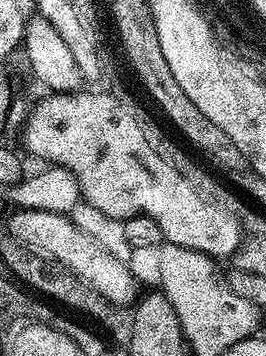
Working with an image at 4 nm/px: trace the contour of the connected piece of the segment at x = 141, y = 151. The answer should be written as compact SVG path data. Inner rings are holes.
M69 92L67 94L49 93L32 110L28 118L28 127L24 130L24 138L28 141L28 150L40 158L49 158L48 162L64 166L77 178L83 201L89 206L106 212L111 218L132 218L136 214L150 216L162 228L165 239L169 243L187 250L197 250L221 260L235 255L241 245L236 240L236 222L228 213L216 206L209 205L189 186L186 176L178 170L167 157L155 150L152 139L143 135L141 120L135 118L112 92L106 94L84 94L85 92Z

